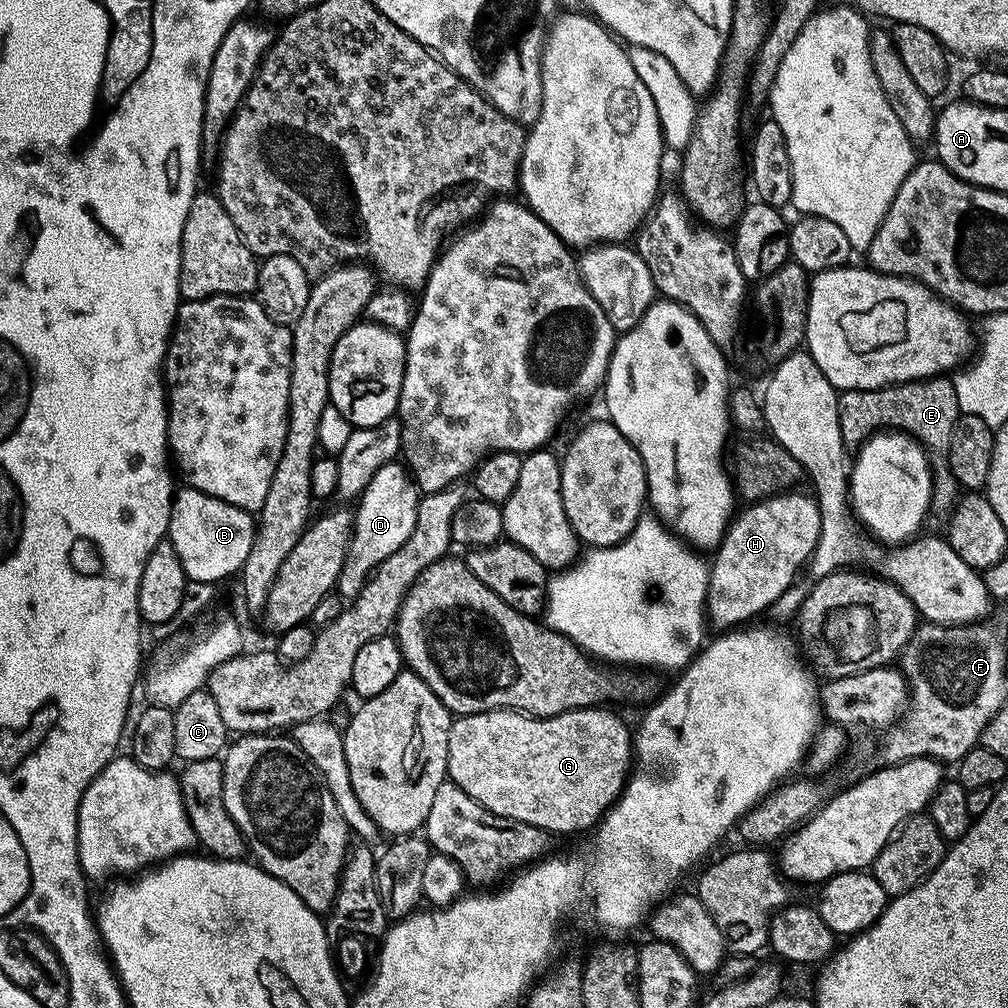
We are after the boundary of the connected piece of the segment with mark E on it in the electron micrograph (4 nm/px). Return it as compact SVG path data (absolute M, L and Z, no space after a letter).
M944 374L915 381L914 388L916 392L904 392L908 390L840 392L838 418L842 438L845 445L859 446L869 436L881 430L899 430L917 440L934 465L934 491L930 512L933 517L936 515L940 522L944 522L952 515L958 499L958 485L954 474L948 469L948 451L952 445L954 426L962 414L958 406L958 394L954 394L951 379Z

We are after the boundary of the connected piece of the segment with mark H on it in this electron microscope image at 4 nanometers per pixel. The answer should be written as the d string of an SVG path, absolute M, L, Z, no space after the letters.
M783 490L776 492L775 495L768 496L764 499L758 499L755 503L749 503L744 506L744 509L737 511L735 515L731 517L730 523L724 530L724 537L720 539L718 547L715 549L714 555L711 557L710 567L708 569L708 598L706 601L706 616L716 630L731 630L737 626L745 625L755 612L764 612L771 606L775 600L780 600L784 596L784 591L791 586L796 580L796 575L800 572L800 567L804 563L813 559L816 551L816 543L820 537L820 506L816 503L815 495L809 494L807 491L798 492L799 490Z

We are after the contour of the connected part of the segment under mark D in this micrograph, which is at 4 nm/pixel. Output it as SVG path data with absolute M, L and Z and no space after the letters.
M393 462L378 470L359 497L353 515L352 537L346 549L343 569L335 589L342 599L352 601L359 596L368 576L390 554L394 554L410 538L417 518L417 502L420 494L405 467Z

